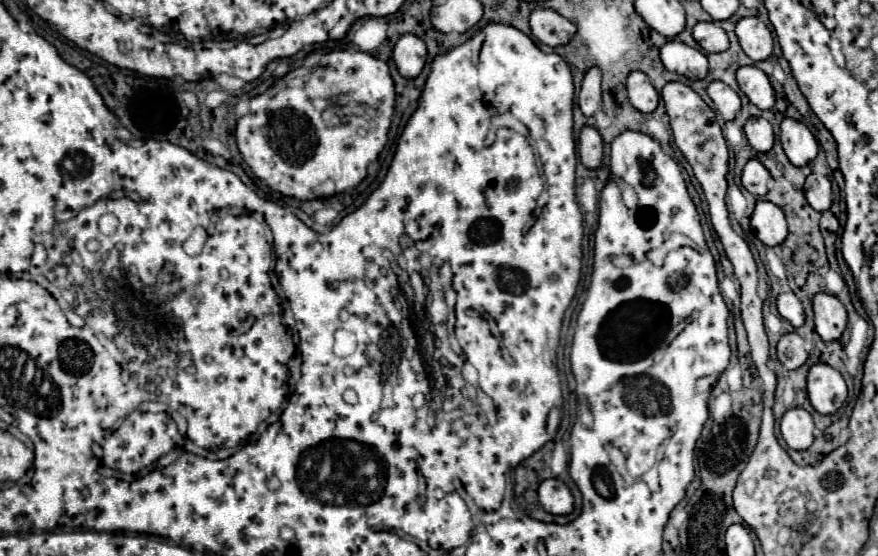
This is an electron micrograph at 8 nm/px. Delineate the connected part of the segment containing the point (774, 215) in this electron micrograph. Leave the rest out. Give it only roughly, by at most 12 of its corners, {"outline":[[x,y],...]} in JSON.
{"outline":[[757,202],[751,226],[765,246],[789,234],[783,210]]}

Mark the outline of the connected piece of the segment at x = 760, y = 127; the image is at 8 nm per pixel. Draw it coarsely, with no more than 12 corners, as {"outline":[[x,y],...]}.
{"outline":[[749,118],[745,134],[757,152],[769,152],[775,142],[765,118]]}

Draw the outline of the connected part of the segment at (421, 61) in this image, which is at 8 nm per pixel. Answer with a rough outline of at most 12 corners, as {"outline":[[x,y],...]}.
{"outline":[[405,34],[393,48],[403,78],[413,80],[427,62],[427,46]]}

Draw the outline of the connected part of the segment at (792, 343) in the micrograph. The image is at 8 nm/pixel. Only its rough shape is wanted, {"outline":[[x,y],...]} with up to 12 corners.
{"outline":[[783,334],[777,356],[787,370],[797,370],[807,360],[803,338]]}

